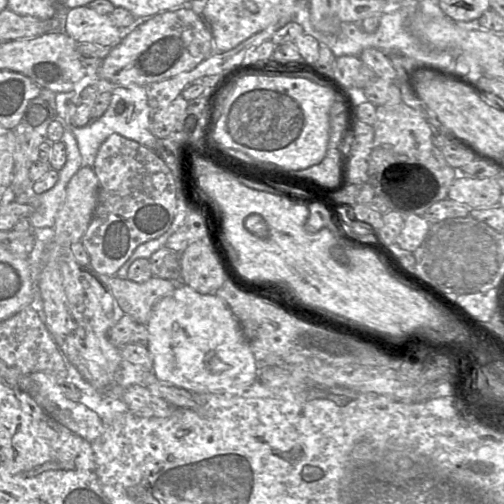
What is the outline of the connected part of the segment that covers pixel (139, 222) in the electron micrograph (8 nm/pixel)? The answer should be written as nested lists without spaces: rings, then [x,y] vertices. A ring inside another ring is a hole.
[[[118,134],[110,135],[99,147],[92,165],[99,180],[98,202],[80,243],[90,257],[90,269],[97,274],[114,276],[128,263],[134,251],[143,243],[169,238],[185,221],[189,210],[185,205],[183,181],[156,151]]]

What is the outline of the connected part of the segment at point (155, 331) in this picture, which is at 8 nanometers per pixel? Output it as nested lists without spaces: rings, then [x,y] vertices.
[[[177,285],[171,295],[152,308],[146,326],[146,346],[153,359],[152,372],[164,384],[196,394],[238,395],[258,380],[259,367],[241,324],[225,301],[216,295],[204,295],[190,287]]]

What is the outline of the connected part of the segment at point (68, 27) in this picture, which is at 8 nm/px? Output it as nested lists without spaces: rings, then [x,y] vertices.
[[[87,6],[70,8],[65,13],[64,33],[78,43],[114,46],[120,41],[120,31],[109,17]]]

